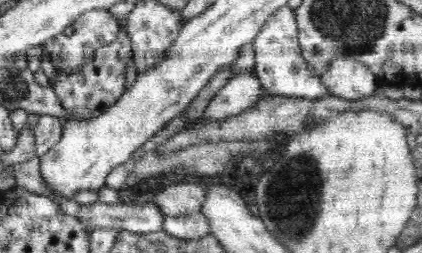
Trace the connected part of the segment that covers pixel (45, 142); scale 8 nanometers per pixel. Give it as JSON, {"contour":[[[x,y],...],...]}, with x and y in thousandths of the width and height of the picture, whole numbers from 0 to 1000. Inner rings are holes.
{"contour":[[[66,451],[64,494],[78,526],[90,617],[114,605],[114,593],[142,557],[149,494],[135,462]]]}

